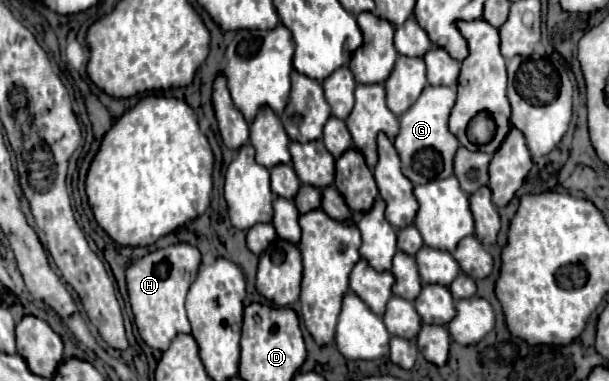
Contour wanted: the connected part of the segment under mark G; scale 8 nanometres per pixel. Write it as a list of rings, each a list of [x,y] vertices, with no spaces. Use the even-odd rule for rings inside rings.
[[[426,86],[424,94],[412,104],[412,110],[406,110],[400,116],[400,134],[394,140],[394,146],[402,160],[402,172],[406,178],[410,178],[412,184],[426,184],[436,178],[448,178],[454,174],[454,154],[460,148],[460,142],[456,136],[448,130],[448,118],[452,112],[452,106],[456,104],[456,90],[450,86]]]

